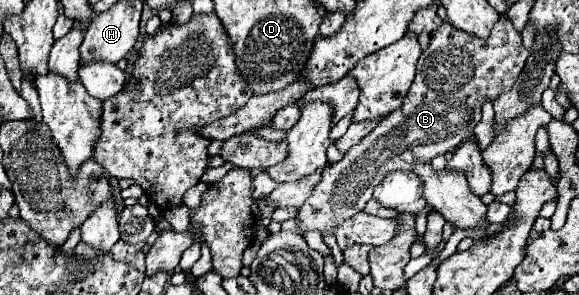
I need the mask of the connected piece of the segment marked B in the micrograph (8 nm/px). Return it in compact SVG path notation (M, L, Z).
M499 18L487 38L471 36L443 22L441 28L431 34L429 48L423 50L417 62L417 74L403 106L385 116L385 120L381 120L367 138L355 144L341 162L335 162L323 172L319 186L297 214L301 234L313 228L321 230L321 234L329 234L365 208L373 188L387 172L413 170L417 160L429 162L437 154L445 154L465 142L481 120L481 106L509 92L527 56L529 52L521 42L521 34L513 28L509 18Z

